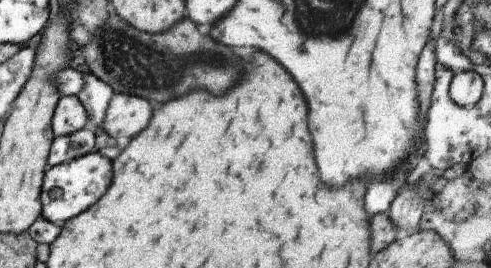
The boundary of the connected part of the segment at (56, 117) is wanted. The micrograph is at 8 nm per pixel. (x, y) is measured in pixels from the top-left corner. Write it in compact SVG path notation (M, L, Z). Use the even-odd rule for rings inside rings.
M76 95L63 96L54 109L51 125L55 136L66 136L83 129L89 116Z

